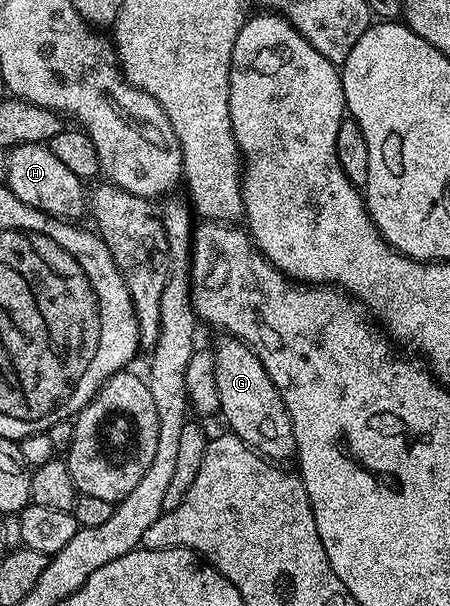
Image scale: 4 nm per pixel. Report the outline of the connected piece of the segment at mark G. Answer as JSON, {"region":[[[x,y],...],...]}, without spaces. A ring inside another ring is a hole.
{"region":[[[228,334],[218,335],[217,345],[211,351],[215,358],[215,386],[219,390],[219,412],[229,423],[228,431],[238,436],[250,448],[274,461],[285,462],[297,450],[293,423],[287,414],[287,406],[275,390],[275,382],[263,370],[263,362],[242,340]]]}

